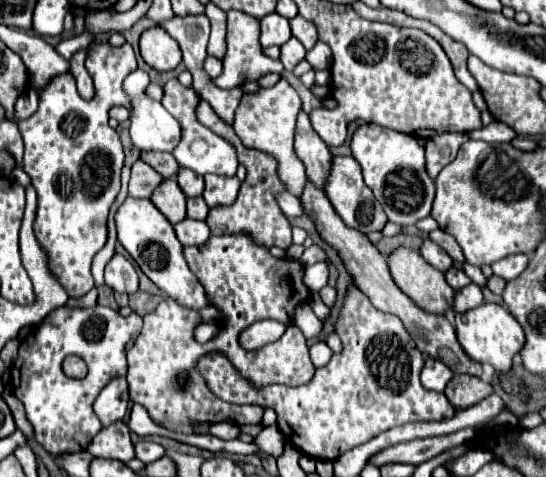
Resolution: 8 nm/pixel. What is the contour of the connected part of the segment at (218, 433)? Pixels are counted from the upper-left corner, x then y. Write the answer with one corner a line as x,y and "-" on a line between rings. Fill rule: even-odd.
228,422
211,424
209,426
211,435
221,438
223,440
233,440
238,438
241,434
240,427

